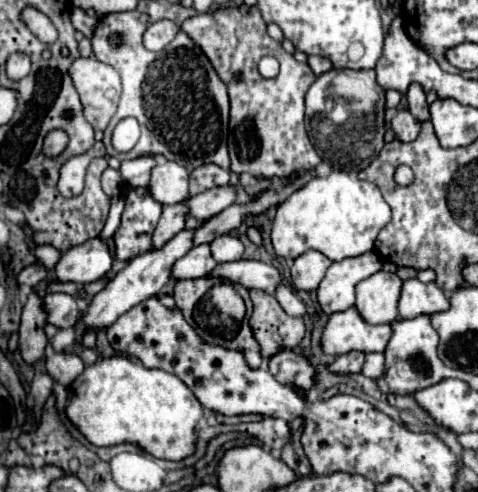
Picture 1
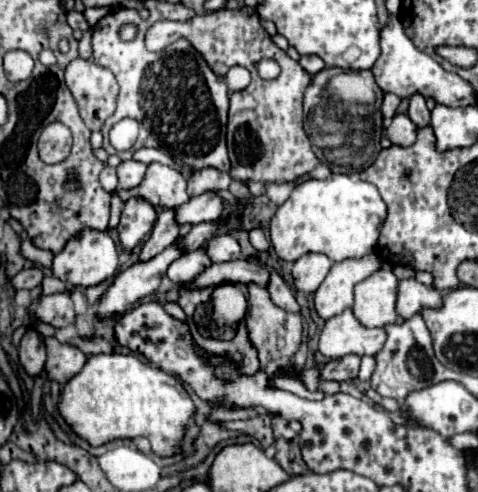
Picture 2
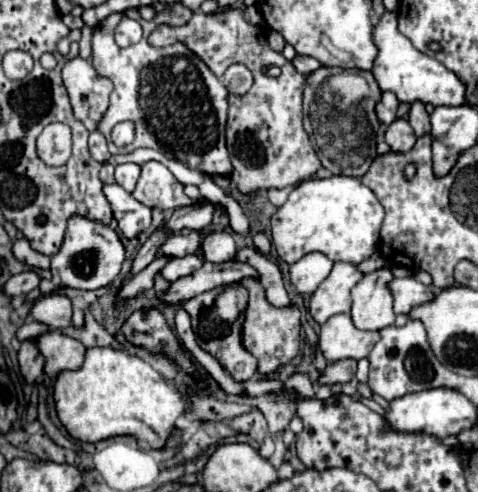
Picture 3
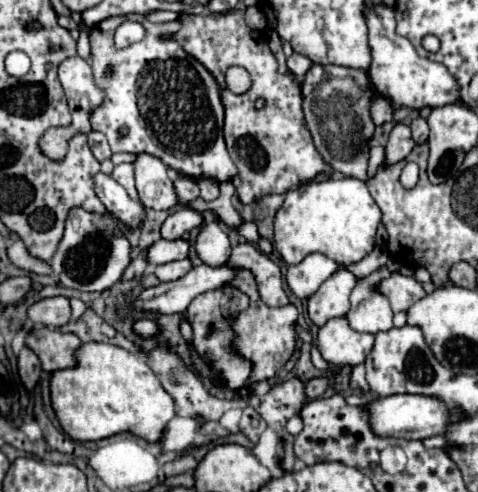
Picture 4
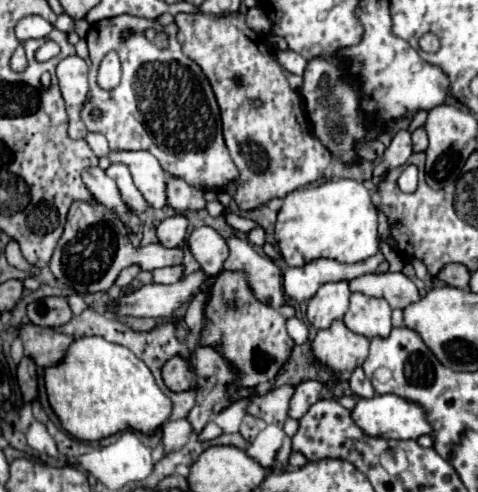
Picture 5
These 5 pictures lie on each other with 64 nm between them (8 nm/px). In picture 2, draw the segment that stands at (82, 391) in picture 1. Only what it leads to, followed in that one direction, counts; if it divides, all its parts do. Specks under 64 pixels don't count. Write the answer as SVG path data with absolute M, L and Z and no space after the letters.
M98 354L90 356L80 374L76 374L64 388L60 398L60 414L68 426L82 436L92 446L102 446L118 438L148 438L152 452L158 456L174 456L182 450L182 440L186 436L188 420L194 416L196 406L190 394L184 390L182 382L146 362L134 354Z

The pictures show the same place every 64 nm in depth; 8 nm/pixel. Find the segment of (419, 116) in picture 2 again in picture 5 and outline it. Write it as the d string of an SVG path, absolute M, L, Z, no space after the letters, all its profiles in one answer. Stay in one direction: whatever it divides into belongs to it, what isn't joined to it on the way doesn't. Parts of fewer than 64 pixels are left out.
M420 126L420 128L416 128L416 130L412 132L412 144L414 144L414 150L426 150L426 146L428 146L428 136L426 136L424 126Z

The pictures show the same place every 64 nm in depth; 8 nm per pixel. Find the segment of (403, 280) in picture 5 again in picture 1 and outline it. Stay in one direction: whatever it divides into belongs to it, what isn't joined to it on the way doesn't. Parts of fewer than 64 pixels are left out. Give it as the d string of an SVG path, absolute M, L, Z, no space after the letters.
M406 280L402 286L402 296L398 302L398 312L402 318L416 318L422 314L436 314L448 310L448 296L434 282L424 284L420 280Z

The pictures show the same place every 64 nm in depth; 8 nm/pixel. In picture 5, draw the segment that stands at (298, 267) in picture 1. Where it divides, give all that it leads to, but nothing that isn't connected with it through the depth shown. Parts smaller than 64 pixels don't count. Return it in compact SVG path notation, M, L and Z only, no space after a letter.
M378 250L376 256L362 260L360 264L340 264L336 260L310 260L300 268L288 268L284 272L284 292L298 300L310 300L316 290L326 282L338 280L354 280L362 274L372 274L384 262L384 254Z

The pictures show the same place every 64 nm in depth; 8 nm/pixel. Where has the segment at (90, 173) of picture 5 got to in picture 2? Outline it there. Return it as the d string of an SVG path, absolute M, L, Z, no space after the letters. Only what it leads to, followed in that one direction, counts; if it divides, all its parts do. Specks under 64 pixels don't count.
M130 198L122 210L118 224L118 238L124 250L132 252L152 230L158 218L158 210L140 198Z

